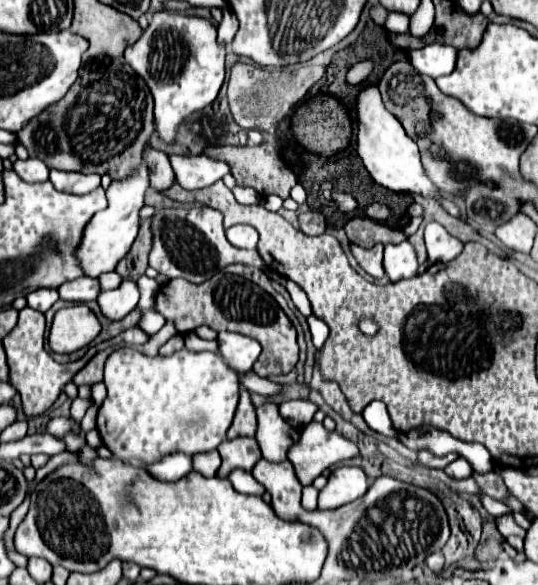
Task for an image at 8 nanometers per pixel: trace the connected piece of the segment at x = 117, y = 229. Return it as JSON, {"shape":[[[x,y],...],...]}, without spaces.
{"shape":[[[141,163],[139,171],[127,179],[113,181],[107,189],[107,209],[95,213],[91,221],[83,229],[83,239],[75,251],[75,259],[83,273],[87,277],[97,277],[101,273],[109,273],[115,269],[115,265],[127,255],[131,249],[137,231],[139,231],[139,209],[143,207],[143,193],[149,187],[149,175],[147,175],[147,165]]]}

